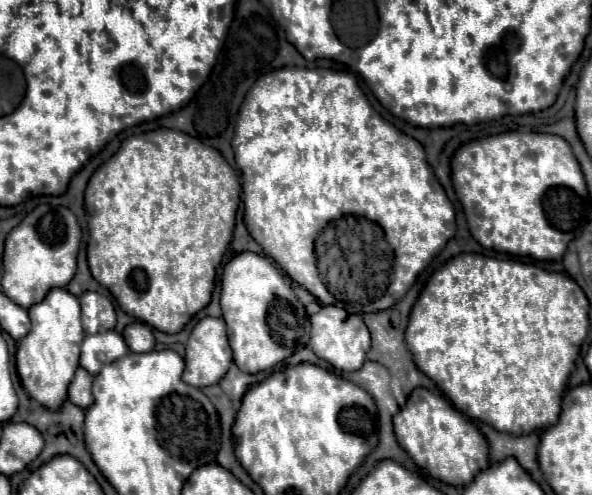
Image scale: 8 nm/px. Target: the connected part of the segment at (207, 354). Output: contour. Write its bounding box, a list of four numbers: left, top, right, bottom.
[183,316,233,388]

